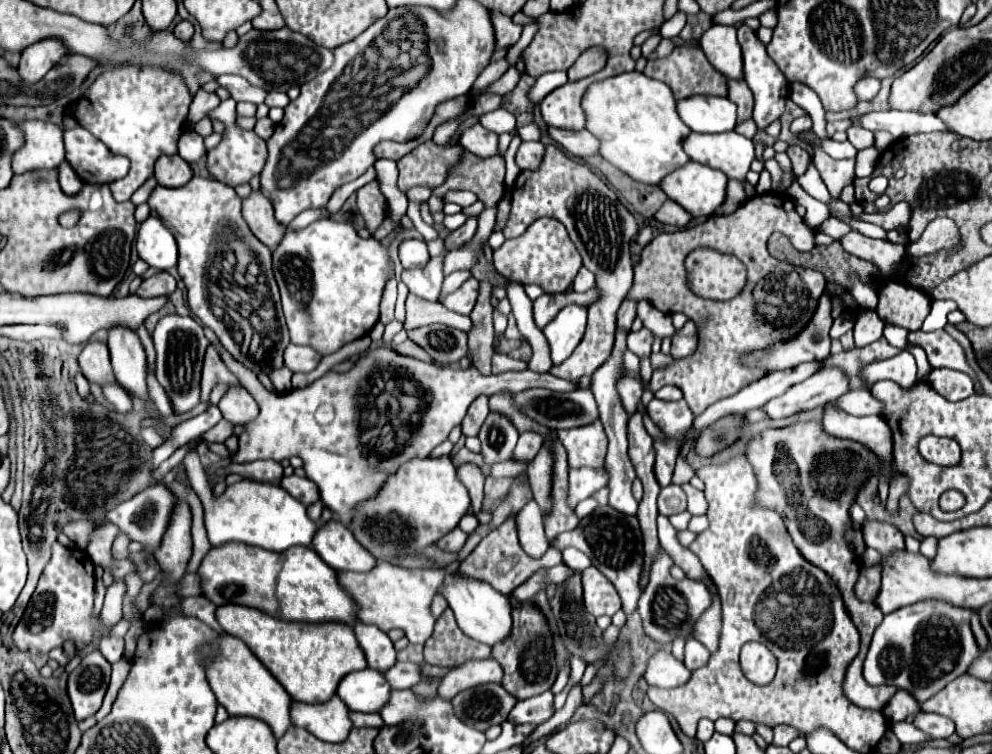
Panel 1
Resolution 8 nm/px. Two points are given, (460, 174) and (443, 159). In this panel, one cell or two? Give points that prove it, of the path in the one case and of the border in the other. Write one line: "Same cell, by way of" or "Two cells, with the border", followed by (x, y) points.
Two cells, with the border (432, 189), (441, 186), (445, 182), (449, 169), (451, 169), (451, 167), (454, 167), (456, 165), (456, 162), (460, 161), (460, 156), (463, 149)

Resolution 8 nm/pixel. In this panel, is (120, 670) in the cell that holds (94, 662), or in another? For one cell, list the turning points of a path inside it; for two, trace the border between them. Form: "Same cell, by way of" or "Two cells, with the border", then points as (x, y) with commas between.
Two cells, with the border (95, 715), (96, 712), (98, 712), (98, 710), (101, 708), (104, 696), (106, 695), (106, 690), (108, 689), (111, 680), (111, 665)

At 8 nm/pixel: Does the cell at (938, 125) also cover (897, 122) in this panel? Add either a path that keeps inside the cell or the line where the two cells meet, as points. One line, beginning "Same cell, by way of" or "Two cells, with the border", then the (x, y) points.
Same cell, by way of (917, 122)

